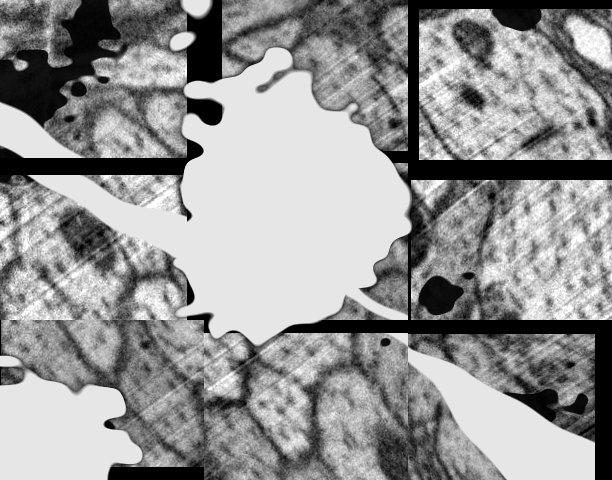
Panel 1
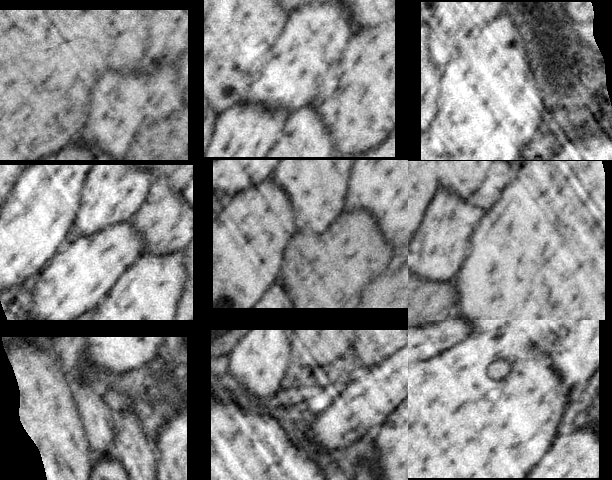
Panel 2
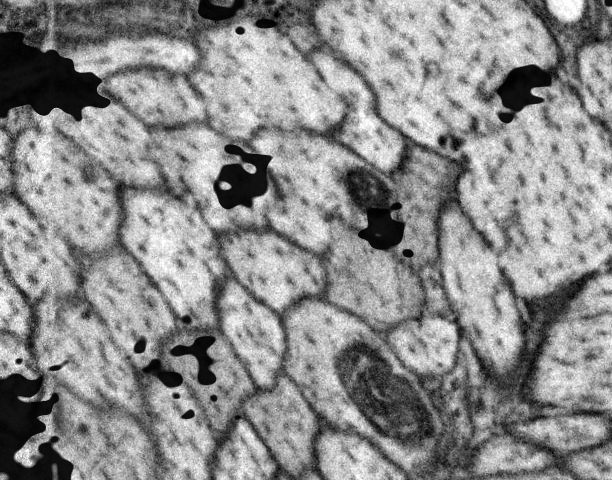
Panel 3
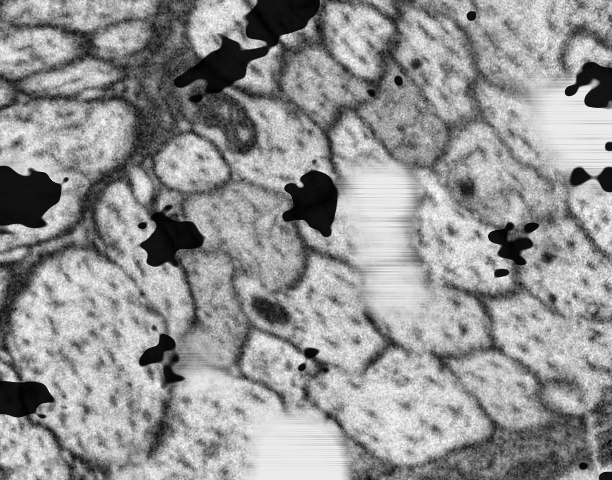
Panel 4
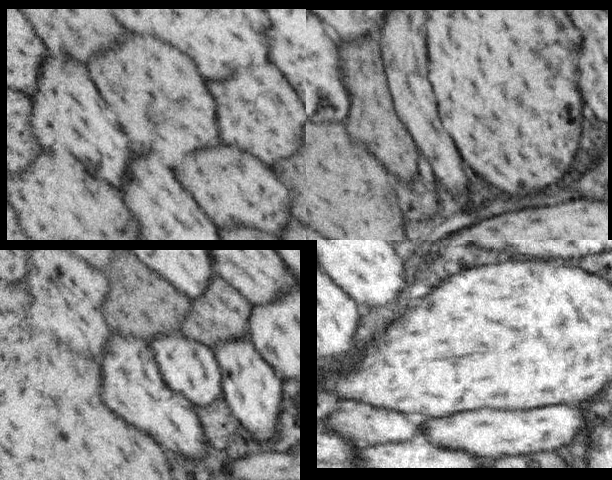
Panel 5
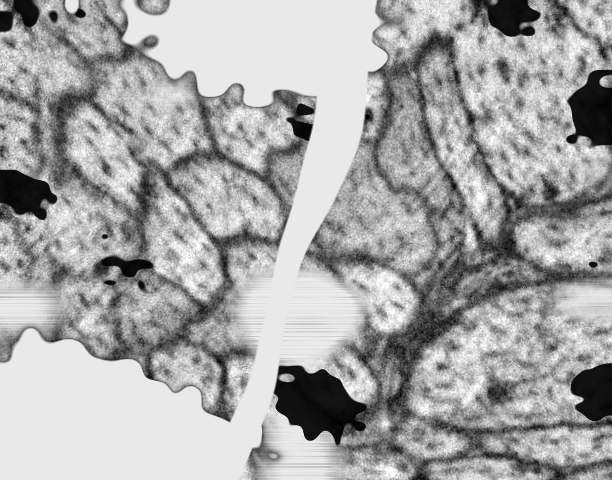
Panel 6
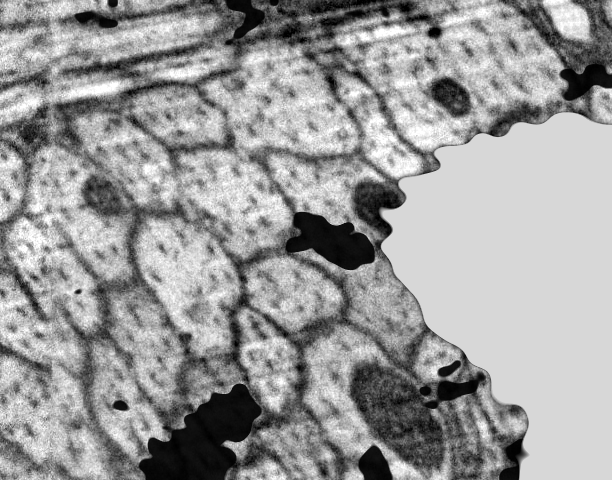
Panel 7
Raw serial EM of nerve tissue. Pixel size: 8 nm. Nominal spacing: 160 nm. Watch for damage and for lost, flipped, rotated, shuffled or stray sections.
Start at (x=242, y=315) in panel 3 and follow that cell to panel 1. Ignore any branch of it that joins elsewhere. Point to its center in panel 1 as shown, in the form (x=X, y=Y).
(x=286, y=411)

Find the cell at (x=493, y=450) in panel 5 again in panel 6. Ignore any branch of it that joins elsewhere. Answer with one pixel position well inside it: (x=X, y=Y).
(x=565, y=448)

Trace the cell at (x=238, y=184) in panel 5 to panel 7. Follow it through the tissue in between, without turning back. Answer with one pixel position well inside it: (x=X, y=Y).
(x=298, y=295)

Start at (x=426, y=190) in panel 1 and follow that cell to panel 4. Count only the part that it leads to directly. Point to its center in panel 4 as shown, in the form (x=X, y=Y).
(x=271, y=360)

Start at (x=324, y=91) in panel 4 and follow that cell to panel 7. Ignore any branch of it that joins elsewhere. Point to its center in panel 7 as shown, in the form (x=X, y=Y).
(x=298, y=440)

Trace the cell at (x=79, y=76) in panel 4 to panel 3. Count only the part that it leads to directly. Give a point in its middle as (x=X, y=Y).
(x=568, y=434)

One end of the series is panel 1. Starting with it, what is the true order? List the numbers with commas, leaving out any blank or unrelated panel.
1, 7, 3, 4, 2, 6, 5

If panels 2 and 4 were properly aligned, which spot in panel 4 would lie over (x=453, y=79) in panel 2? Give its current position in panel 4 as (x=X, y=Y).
(x=454, y=391)

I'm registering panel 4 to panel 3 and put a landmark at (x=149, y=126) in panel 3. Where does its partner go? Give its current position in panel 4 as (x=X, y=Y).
(x=478, y=331)

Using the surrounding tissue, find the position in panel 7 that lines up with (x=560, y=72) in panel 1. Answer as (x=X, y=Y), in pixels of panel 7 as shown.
(x=544, y=72)

